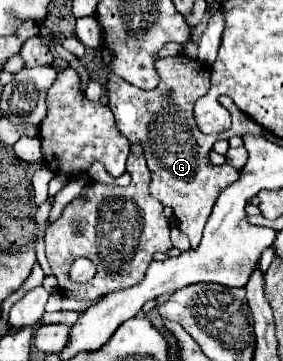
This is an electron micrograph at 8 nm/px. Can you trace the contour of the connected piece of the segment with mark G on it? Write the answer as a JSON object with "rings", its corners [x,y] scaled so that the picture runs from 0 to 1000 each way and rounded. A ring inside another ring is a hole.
{"rings":[[[661,152],[576,158],[548,175],[548,186],[569,208],[569,230],[541,252],[484,247],[413,208],[392,208],[378,230],[385,302],[406,319],[413,357],[456,385],[456,396],[505,402],[519,463],[541,485],[527,529],[548,551],[611,579],[618,607],[633,612],[625,629],[668,657],[675,690],[689,690],[689,679],[710,668],[710,645],[746,596],[760,551],[802,518],[802,507],[830,507],[845,490],[845,474],[816,457],[746,457],[739,418],[753,396],[830,374],[855,380],[869,368],[933,374],[933,357],[845,313],[813,271],[784,266],[784,291],[823,319],[823,352],[774,374],[710,368],[689,341],[682,285],[739,252],[739,186],[696,163],[668,163]]]}

